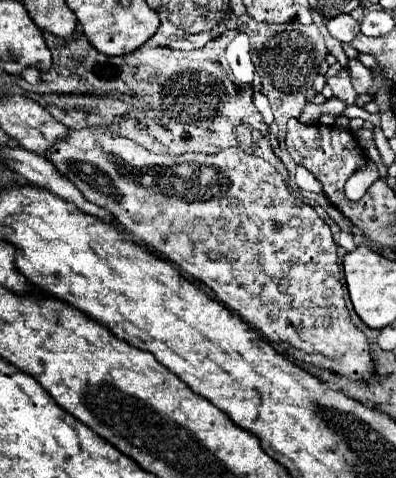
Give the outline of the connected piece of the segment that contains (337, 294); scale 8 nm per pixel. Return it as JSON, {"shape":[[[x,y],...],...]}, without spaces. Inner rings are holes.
{"shape":[[[89,126],[83,130],[71,130],[69,138],[55,144],[53,152],[49,154],[49,160],[59,168],[61,174],[65,174],[81,192],[83,196],[109,210],[119,224],[133,234],[135,240],[139,240],[141,244],[145,244],[147,248],[151,248],[151,252],[161,254],[167,262],[171,262],[173,266],[177,266],[183,274],[203,282],[207,288],[211,288],[217,298],[235,314],[239,314],[249,326],[253,326],[257,332],[261,332],[269,342],[277,342],[289,356],[303,360],[309,366],[317,366],[317,368],[325,368],[333,374],[341,374],[349,380],[355,382],[367,382],[373,374],[375,374],[375,362],[371,358],[369,352],[369,342],[365,338],[365,334],[355,328],[355,324],[349,318],[345,300],[343,300],[343,286],[341,286],[341,274],[339,274],[339,264],[337,264],[337,246],[333,242],[333,234],[329,230],[329,226],[325,224],[323,218],[319,218],[319,214],[315,212],[313,206],[305,204],[301,198],[297,198],[283,182],[281,174],[263,158],[253,156],[243,152],[241,148],[227,148],[221,150],[217,154],[181,154],[181,156],[159,156],[153,154],[149,150],[145,150],[143,146],[135,144],[133,140],[121,138],[117,134],[113,134],[107,126]]]}

